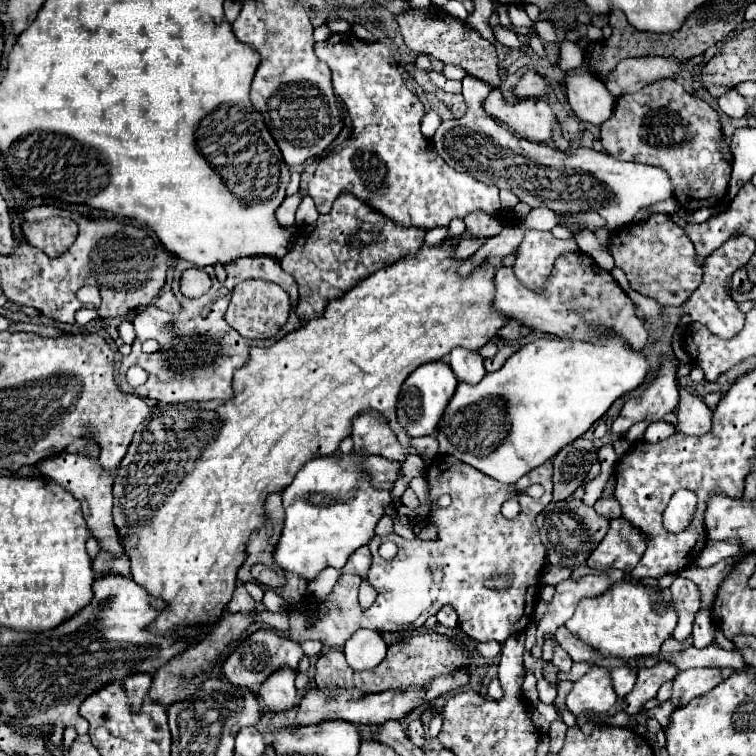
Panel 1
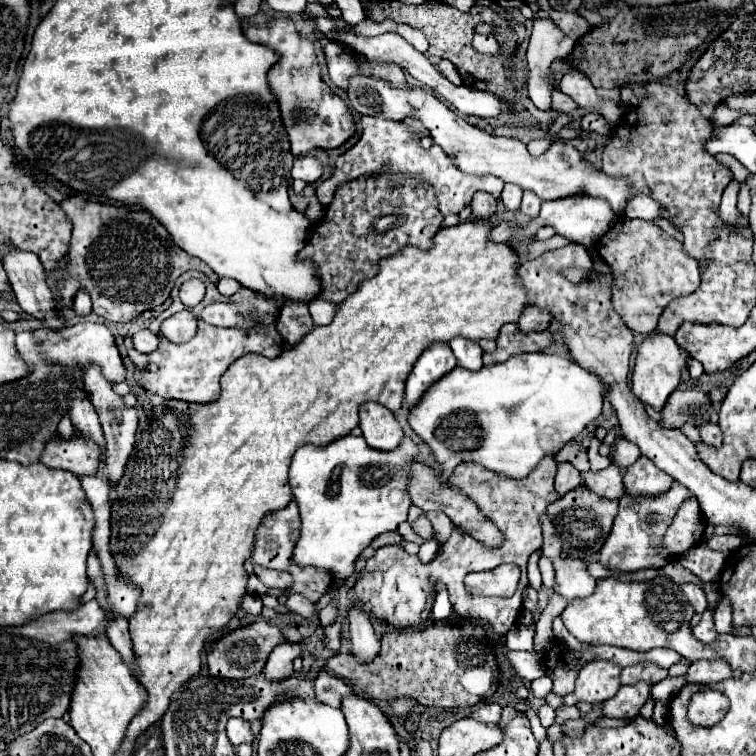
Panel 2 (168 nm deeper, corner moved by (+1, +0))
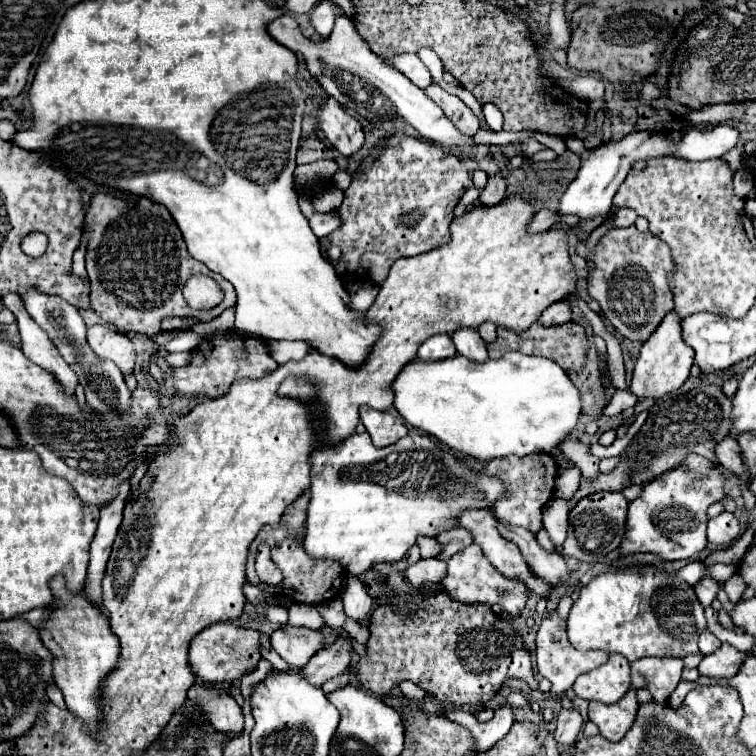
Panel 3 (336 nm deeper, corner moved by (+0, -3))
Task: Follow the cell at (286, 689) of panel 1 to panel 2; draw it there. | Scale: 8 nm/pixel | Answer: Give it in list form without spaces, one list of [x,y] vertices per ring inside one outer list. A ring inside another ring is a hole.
[[[282,644],[282,646],[276,646],[272,650],[272,654],[268,656],[268,662],[264,666],[264,676],[270,680],[270,682],[278,682],[278,680],[286,680],[288,676],[294,674],[294,668],[292,668],[292,660],[296,656],[300,656],[300,646],[298,644]]]

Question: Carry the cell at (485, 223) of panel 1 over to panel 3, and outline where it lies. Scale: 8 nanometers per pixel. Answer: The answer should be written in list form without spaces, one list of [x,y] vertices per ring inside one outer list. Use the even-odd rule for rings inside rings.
[[[501,173],[497,175],[491,175],[481,197],[479,197],[479,203],[481,205],[497,205],[499,201],[505,199],[505,191],[507,191],[507,181]]]

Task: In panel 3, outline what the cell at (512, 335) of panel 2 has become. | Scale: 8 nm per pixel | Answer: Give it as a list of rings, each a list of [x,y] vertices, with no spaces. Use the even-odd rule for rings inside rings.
[[[573,321],[565,325],[551,325],[551,327],[543,327],[541,323],[535,323],[523,333],[515,333],[507,327],[497,327],[497,339],[487,345],[487,351],[489,351],[489,359],[499,359],[507,351],[523,351],[529,355],[541,355],[561,365],[567,373],[571,371],[579,373],[583,371],[585,359],[587,359],[587,335],[585,335],[585,327]]]

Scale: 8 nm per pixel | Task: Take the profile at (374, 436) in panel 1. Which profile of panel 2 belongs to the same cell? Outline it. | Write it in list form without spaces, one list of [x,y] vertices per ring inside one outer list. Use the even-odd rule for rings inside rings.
[[[366,402],[360,406],[360,428],[366,442],[382,452],[396,450],[404,436],[394,414],[378,402]]]

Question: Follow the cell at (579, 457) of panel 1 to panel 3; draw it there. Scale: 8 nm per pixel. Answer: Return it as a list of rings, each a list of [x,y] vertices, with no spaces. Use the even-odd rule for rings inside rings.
[[[571,467],[571,469],[559,469],[557,473],[557,483],[555,483],[555,497],[561,499],[571,499],[579,487],[579,469]]]

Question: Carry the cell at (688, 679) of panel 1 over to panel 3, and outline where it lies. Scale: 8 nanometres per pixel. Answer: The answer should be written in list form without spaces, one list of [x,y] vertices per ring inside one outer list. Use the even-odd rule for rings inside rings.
[[[723,643],[715,653],[703,657],[703,661],[699,663],[699,673],[705,677],[715,677],[715,679],[733,677],[741,667],[743,657],[745,653]]]

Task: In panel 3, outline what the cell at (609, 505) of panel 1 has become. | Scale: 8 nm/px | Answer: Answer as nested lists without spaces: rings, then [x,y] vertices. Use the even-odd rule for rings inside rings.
[[[565,437],[561,443],[559,443],[559,449],[561,453],[581,469],[581,473],[591,479],[599,473],[599,459],[589,451],[589,447],[581,441],[575,441],[571,437]]]

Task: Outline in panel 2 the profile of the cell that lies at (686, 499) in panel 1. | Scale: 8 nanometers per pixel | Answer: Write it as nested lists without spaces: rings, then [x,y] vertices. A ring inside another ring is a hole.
[[[674,484],[670,492],[658,496],[658,498],[630,498],[622,496],[618,506],[618,516],[614,520],[610,538],[606,538],[602,550],[600,550],[600,564],[610,570],[620,572],[634,572],[642,568],[662,568],[668,562],[668,554],[662,552],[660,540],[670,526],[676,510],[688,498],[690,492],[682,484]]]

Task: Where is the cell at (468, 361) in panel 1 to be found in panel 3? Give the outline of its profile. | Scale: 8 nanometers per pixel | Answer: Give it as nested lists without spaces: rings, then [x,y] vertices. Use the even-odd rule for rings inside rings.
[[[459,329],[453,333],[453,343],[457,353],[471,359],[471,361],[487,361],[487,347],[485,341],[479,337],[477,329]]]

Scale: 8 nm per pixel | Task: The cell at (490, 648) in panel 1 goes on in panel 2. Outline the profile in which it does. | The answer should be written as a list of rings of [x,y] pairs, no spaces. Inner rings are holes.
[[[502,644],[502,648],[504,648],[510,664],[514,666],[514,670],[522,672],[522,678],[534,680],[534,678],[544,676],[544,662],[538,652],[518,652],[518,650],[506,648],[506,644]]]

